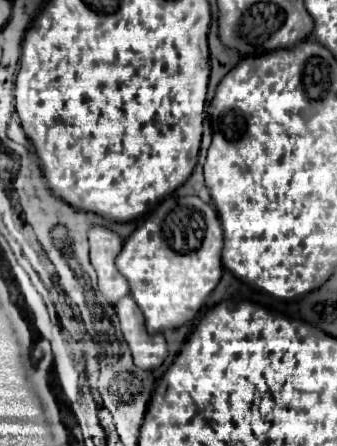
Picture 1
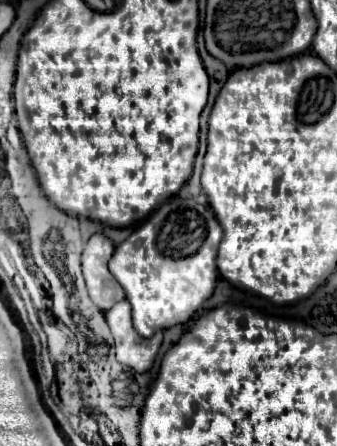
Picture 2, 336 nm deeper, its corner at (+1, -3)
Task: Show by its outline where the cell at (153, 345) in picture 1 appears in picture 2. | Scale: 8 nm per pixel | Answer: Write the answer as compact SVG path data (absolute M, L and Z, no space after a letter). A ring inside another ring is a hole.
M120 301L110 311L106 311L106 321L116 341L116 359L138 373L148 371L160 349L162 331L156 331L156 335L150 339L140 337L132 327L128 301Z

